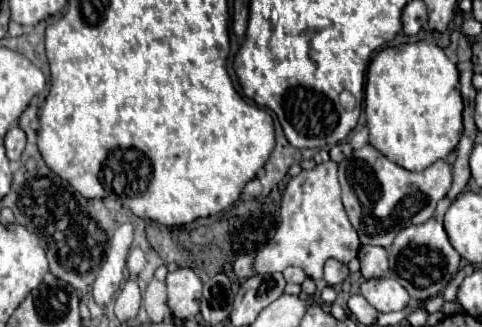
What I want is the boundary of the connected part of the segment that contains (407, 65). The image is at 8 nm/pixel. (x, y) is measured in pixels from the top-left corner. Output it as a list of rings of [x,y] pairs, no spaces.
[[[420,40],[380,50],[368,66],[364,102],[370,144],[406,170],[422,172],[458,146],[462,136],[458,70],[436,44]]]

